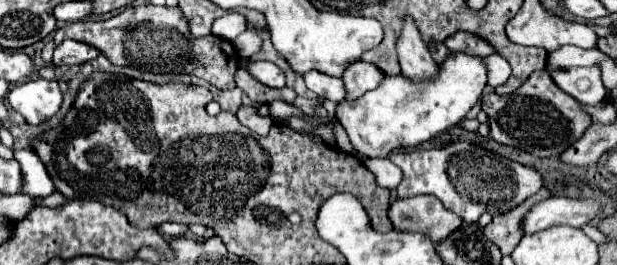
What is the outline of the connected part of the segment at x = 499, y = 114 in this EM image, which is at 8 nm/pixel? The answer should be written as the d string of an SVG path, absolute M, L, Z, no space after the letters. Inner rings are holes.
M545 70L533 72L533 76L529 76L529 80L521 88L517 88L515 94L485 94L483 110L489 116L491 138L495 142L515 146L539 158L559 156L561 152L565 152L565 148L569 148L569 144L577 142L583 136L585 128L591 124L591 118L581 110L581 104L573 96L567 96L561 88L557 88L557 84L553 84L553 78Z

